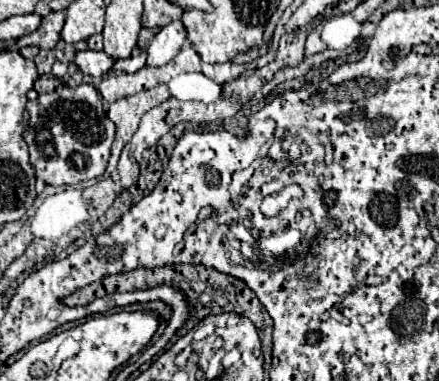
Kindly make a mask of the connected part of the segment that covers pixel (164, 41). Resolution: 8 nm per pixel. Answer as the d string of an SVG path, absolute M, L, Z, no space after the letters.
M172 21L170 25L162 27L160 33L152 39L150 47L146 49L146 55L148 55L146 65L150 67L166 65L172 57L178 55L184 41L186 41L186 29L182 21Z

